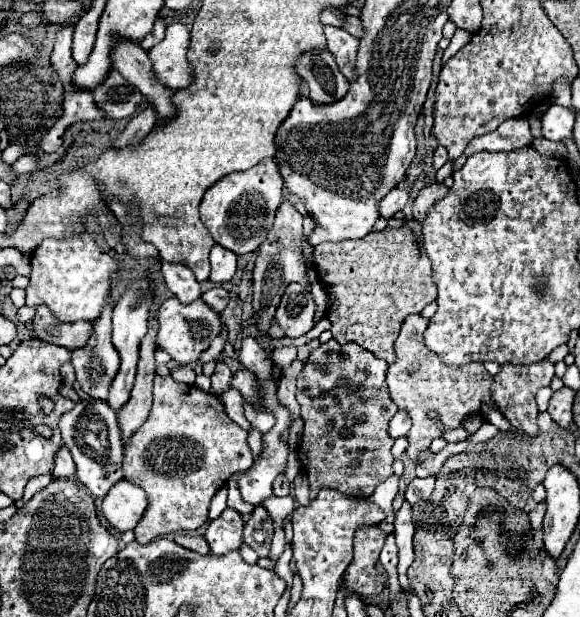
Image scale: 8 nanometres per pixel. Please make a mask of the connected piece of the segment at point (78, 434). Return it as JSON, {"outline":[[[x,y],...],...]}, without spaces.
{"outline":[[[81,400],[71,412],[67,412],[61,422],[61,436],[65,446],[71,450],[71,456],[77,464],[77,480],[97,498],[107,496],[107,492],[123,480],[121,460],[123,460],[123,438],[117,422],[117,414],[109,408],[107,402],[99,400]]]}

